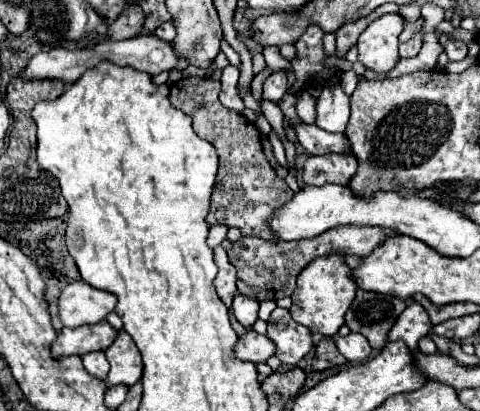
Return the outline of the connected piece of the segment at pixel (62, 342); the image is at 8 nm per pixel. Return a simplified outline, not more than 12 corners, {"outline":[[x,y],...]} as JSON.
{"outline":[[107,320],[63,328],[53,356],[105,350],[119,330]]}

